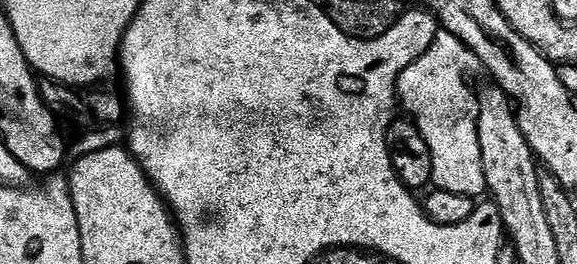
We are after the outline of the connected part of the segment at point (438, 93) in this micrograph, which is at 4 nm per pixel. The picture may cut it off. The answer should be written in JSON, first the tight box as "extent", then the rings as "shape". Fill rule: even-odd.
{"extent":[398,31,484,199],"shape":[[[442,31],[442,32],[439,32],[438,37],[432,43],[432,47],[430,48],[430,50],[427,51],[427,53],[425,53],[424,55],[420,55],[418,58],[416,58],[414,60],[414,62],[412,62],[412,64],[410,64],[410,66],[408,68],[406,68],[405,71],[400,74],[400,76],[398,76],[398,101],[400,102],[400,105],[403,105],[403,107],[406,108],[407,111],[411,113],[411,114],[410,113],[407,113],[407,114],[409,114],[409,116],[412,118],[414,124],[417,125],[420,132],[424,135],[424,143],[428,143],[428,151],[430,152],[430,155],[432,157],[432,175],[434,176],[434,180],[432,182],[433,188],[434,189],[443,189],[444,191],[454,191],[454,193],[456,195],[468,195],[469,197],[473,197],[475,199],[481,198],[480,197],[481,193],[484,193],[484,185],[483,185],[483,182],[484,182],[484,163],[482,161],[478,160],[478,156],[480,155],[480,139],[478,138],[478,114],[476,112],[476,104],[474,105],[474,93],[472,90],[470,90],[469,83],[466,82],[466,76],[468,76],[469,73],[473,71],[473,69],[477,70],[478,68],[479,68],[479,63],[478,63],[477,55],[474,54],[473,51],[471,51],[471,49],[468,48],[466,46],[466,44],[464,42],[462,42],[458,37],[453,37],[453,35],[451,35],[451,33]],[[469,173],[470,173],[471,185],[457,185],[454,182],[450,182],[450,181],[458,181],[461,179],[461,177],[468,176]]]}

